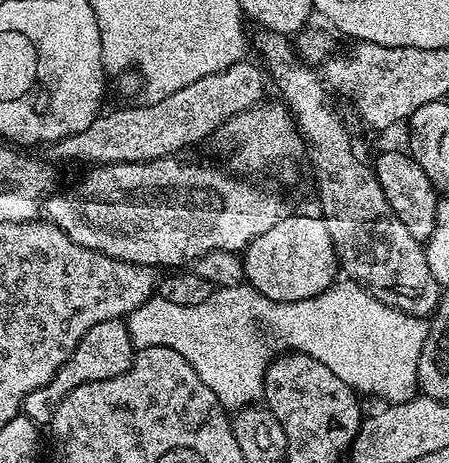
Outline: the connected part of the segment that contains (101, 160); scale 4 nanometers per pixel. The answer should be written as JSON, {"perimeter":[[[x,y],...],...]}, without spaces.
{"perimeter":[[[242,59],[223,71],[203,75],[203,79],[195,79],[195,83],[187,83],[187,87],[179,87],[179,91],[167,95],[167,99],[140,103],[141,105],[135,106],[134,109],[113,109],[110,113],[102,111],[93,120],[91,127],[87,127],[87,131],[79,131],[75,135],[67,135],[63,139],[52,142],[48,146],[50,153],[48,156],[58,157],[61,161],[93,161],[89,163],[98,166],[118,165],[124,161],[127,163],[154,161],[172,157],[182,151],[189,151],[185,149],[207,140],[213,132],[214,136],[235,114],[247,111],[252,105],[262,104],[266,96],[264,95],[265,81],[267,85],[266,74],[260,64],[248,65],[247,62],[248,60]]]}

